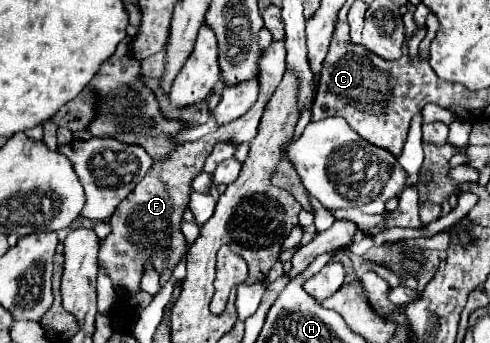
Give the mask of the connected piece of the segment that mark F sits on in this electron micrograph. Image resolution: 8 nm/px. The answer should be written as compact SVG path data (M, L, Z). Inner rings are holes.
M273 42L267 50L263 62L261 62L261 90L257 102L237 118L235 122L229 122L227 126L221 126L217 132L203 136L195 142L181 144L165 162L155 162L147 176L135 186L135 190L117 206L115 214L109 218L111 234L101 240L99 248L99 268L107 272L113 286L121 296L131 298L139 294L139 278L143 278L143 262L151 262L155 270L161 274L163 270L175 270L175 266L181 262L181 258L187 254L187 240L181 232L183 212L189 206L189 198L193 192L193 180L199 172L203 172L205 158L211 154L215 142L231 140L235 144L251 142L257 134L257 126L261 120L261 114L279 86L283 74L285 74L285 46L283 42Z

